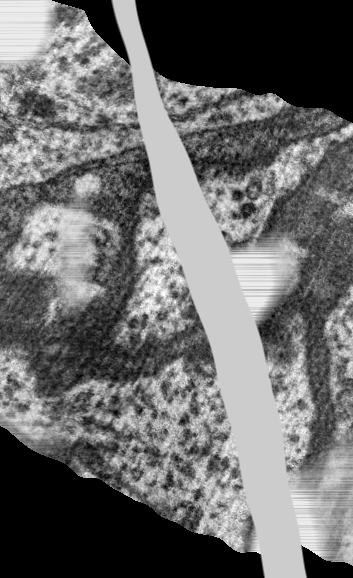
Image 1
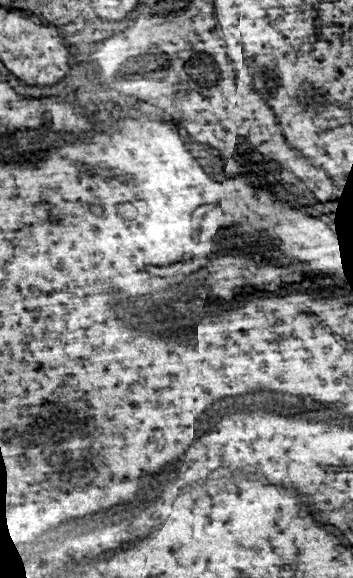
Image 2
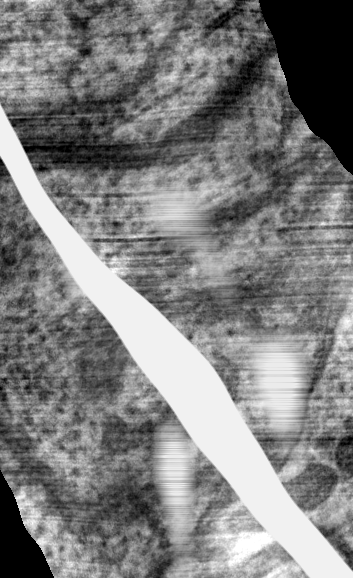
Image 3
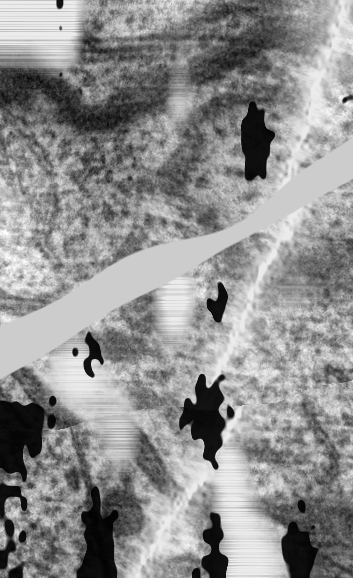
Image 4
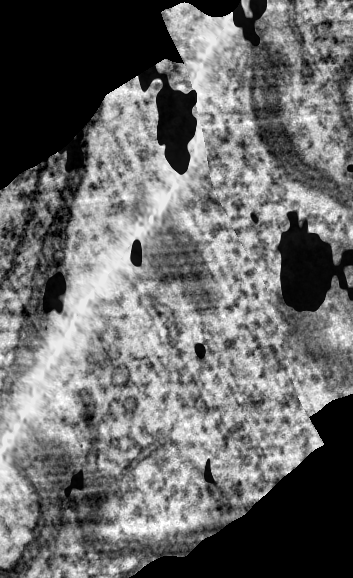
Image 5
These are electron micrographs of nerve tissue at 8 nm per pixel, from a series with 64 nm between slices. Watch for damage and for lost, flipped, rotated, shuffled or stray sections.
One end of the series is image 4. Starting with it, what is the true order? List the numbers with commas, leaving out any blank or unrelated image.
4, 5, 2, 3, 1

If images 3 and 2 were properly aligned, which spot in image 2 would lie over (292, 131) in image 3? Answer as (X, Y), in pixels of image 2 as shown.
(347, 337)

